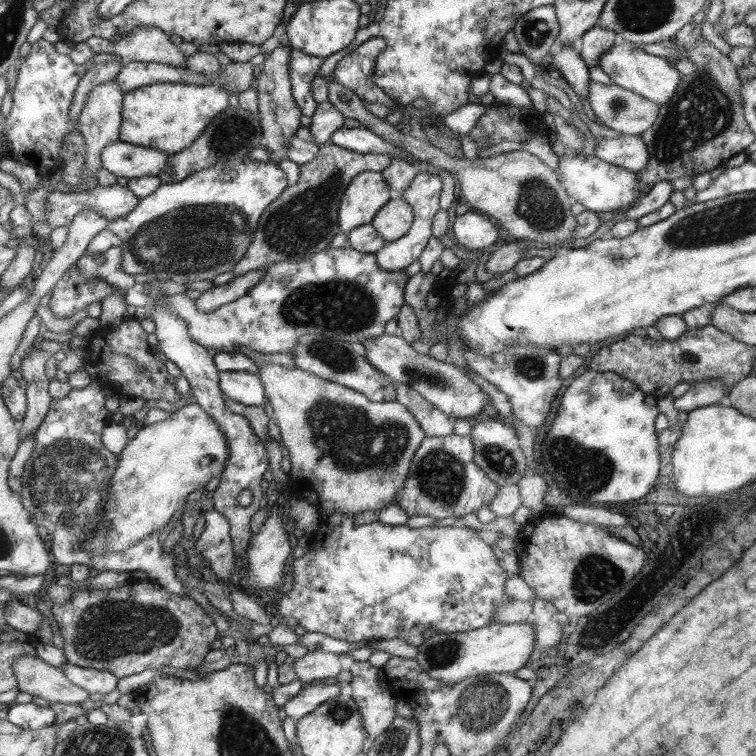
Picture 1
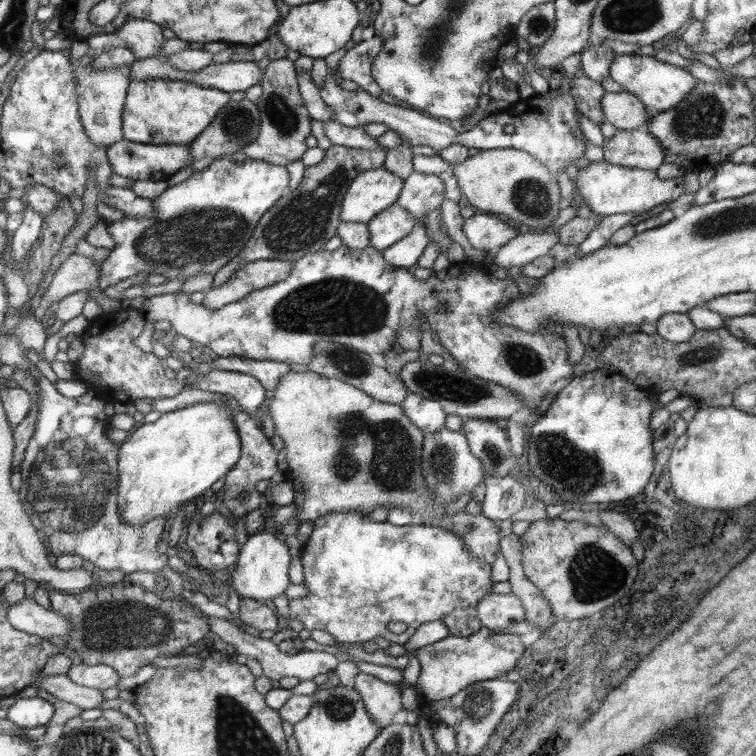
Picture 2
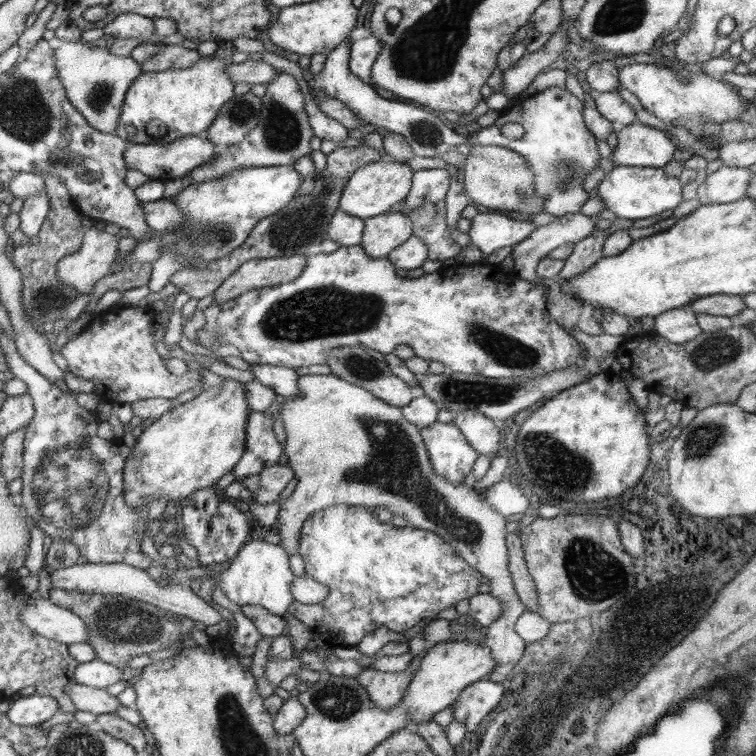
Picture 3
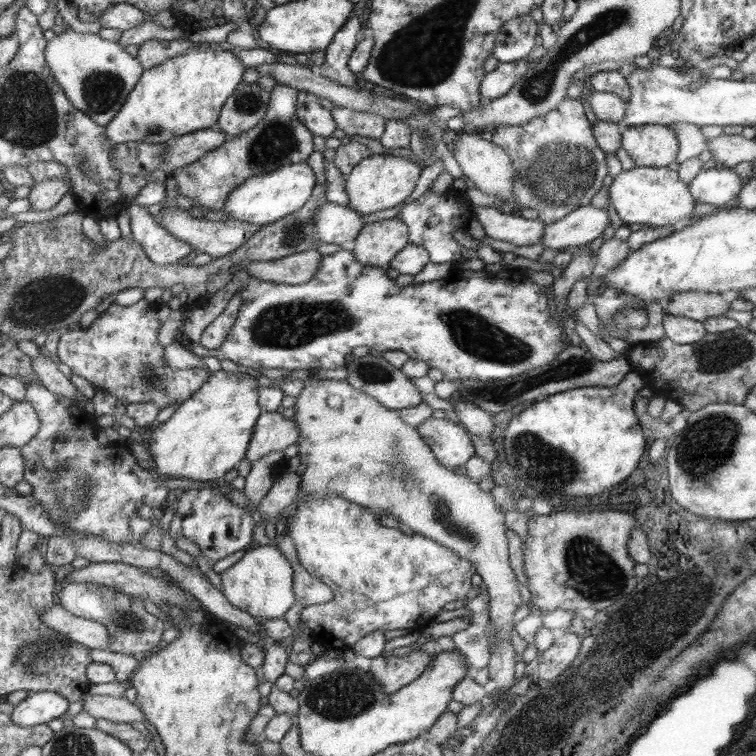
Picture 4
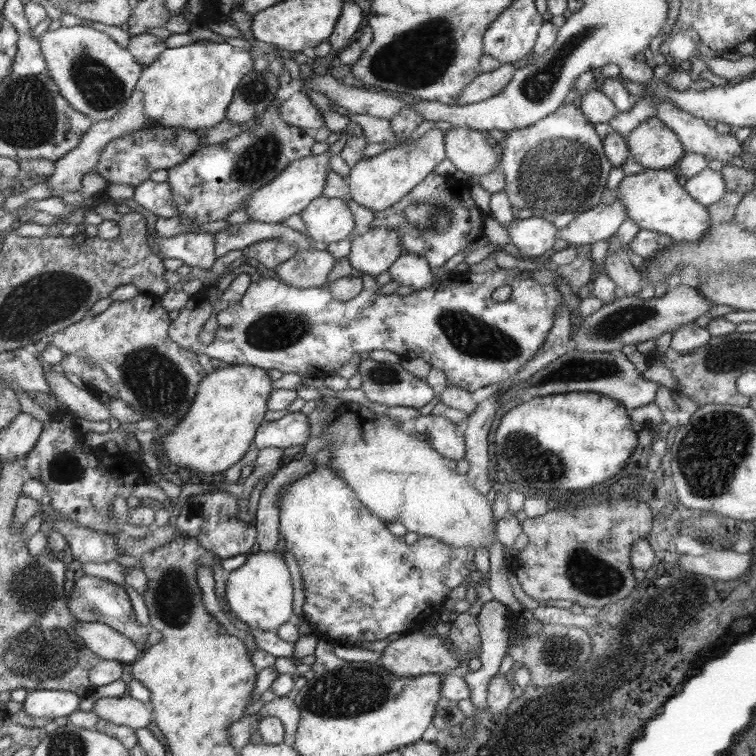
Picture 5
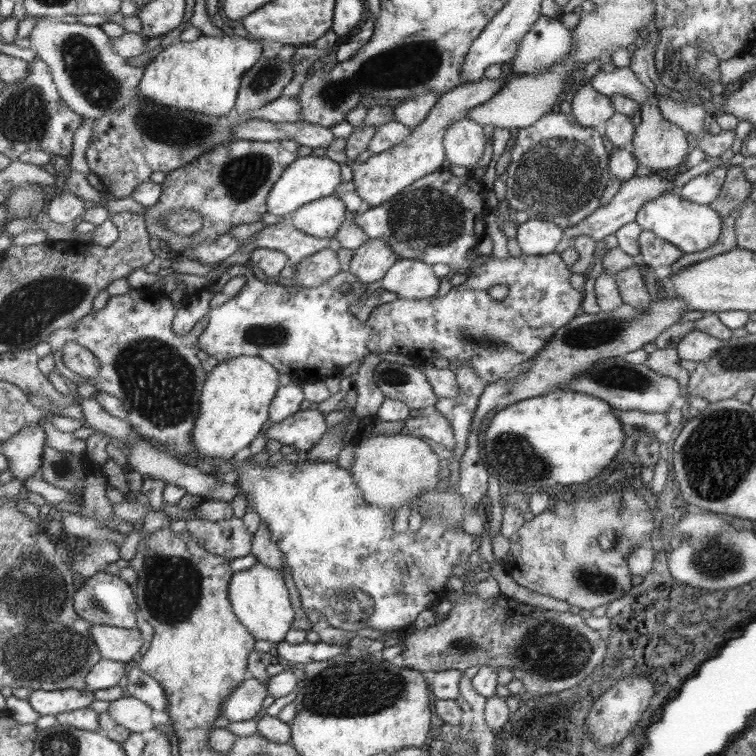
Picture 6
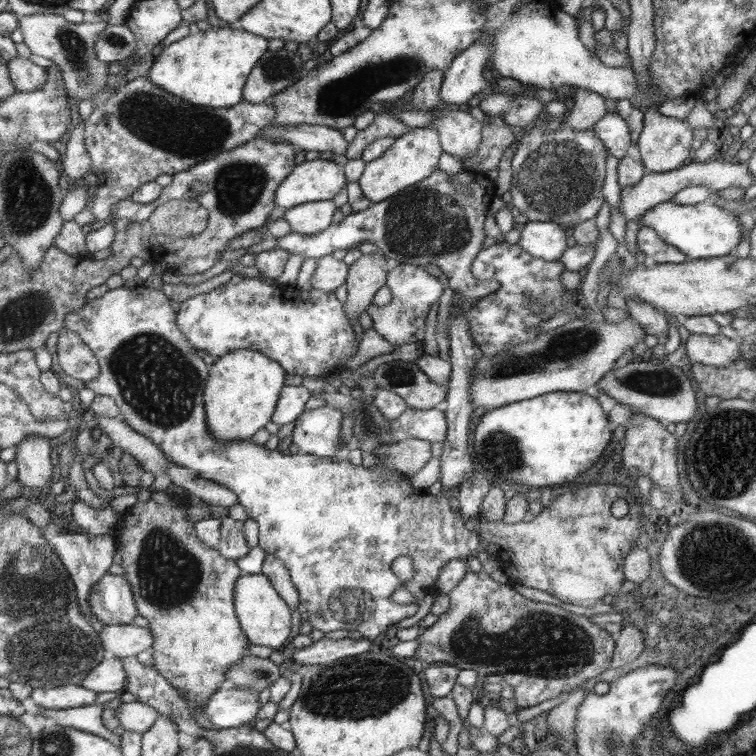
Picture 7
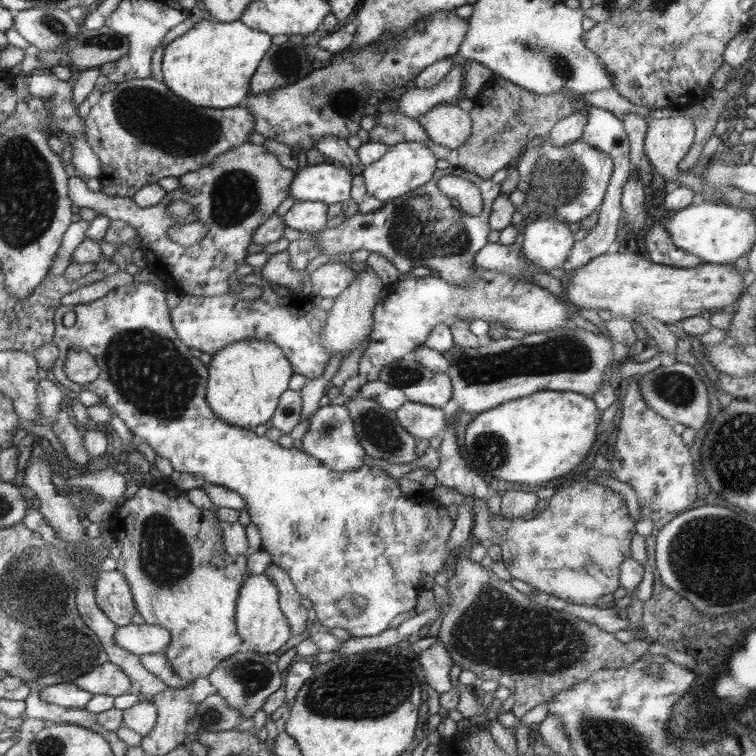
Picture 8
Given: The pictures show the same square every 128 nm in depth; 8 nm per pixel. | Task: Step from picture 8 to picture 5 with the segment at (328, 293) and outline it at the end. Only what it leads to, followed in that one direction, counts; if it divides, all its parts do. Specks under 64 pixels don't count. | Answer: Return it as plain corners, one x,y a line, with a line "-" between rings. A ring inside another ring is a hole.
300,250
275,272
288,286
310,289
328,284
335,267
335,256
324,250

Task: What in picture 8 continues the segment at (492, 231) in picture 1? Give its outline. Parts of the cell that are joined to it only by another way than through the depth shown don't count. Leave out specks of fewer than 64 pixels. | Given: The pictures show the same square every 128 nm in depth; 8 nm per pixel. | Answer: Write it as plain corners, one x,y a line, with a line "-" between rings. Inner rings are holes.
528,218
522,232
522,253
546,272
552,268
567,268
575,246
575,229
575,226
556,219

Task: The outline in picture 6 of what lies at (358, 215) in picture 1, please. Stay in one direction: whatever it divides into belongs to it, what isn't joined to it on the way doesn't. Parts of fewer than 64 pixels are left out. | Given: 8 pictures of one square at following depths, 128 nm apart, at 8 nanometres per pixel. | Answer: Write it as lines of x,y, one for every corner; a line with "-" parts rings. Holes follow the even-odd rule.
505,72
498,79
491,80
484,77
478,82
458,85
439,96
438,102
434,104
434,108
430,110
428,116
404,141
384,152
370,155
366,162
358,164
358,162
354,161
352,165
353,181
358,195
370,208
380,206
413,185
420,178
440,171
444,160
446,160
444,158
445,146
442,146
442,136
446,136
446,128
451,128
451,125
455,124
456,121
466,117
468,110
488,102
503,88
504,84
507,84
508,78
509,75

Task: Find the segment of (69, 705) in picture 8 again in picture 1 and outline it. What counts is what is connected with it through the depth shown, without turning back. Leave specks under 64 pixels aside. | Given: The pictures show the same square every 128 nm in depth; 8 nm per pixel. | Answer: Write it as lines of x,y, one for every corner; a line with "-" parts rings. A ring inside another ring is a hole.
34,702
8,706
8,722
16,724
21,729
39,730
55,724
55,711
52,706
38,706

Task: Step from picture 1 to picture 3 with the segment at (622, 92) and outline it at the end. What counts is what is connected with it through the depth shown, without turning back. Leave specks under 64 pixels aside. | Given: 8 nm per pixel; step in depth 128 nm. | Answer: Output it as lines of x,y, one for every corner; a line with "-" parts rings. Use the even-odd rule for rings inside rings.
591,89
590,96
596,102
598,112
618,127
625,127
638,122
636,113
618,92
598,92

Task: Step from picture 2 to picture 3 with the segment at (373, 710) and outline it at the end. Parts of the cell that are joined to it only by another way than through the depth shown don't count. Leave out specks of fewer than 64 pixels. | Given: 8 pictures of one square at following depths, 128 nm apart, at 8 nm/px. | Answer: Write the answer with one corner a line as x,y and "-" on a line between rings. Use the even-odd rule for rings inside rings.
370,666
356,678
376,706
388,711
399,705
402,690
411,685
413,675
409,667
404,672
383,673

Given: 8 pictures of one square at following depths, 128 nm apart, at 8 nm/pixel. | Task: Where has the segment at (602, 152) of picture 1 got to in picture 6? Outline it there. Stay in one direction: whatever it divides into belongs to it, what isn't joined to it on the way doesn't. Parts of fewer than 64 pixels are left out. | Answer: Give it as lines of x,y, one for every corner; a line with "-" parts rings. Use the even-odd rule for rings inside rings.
652,97
652,100
641,104
641,121
635,129
633,155
642,167
652,171
668,170
680,166
686,156
688,156
688,137
687,131
682,130
676,123
668,121
659,109
659,99

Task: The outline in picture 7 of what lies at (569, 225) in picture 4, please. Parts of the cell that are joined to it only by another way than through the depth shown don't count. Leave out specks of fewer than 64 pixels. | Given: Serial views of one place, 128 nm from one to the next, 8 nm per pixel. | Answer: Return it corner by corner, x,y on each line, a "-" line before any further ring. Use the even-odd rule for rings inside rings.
715,156
712,160
705,163
694,160
688,166
681,166
679,169
670,172
647,172
636,186
630,189
622,189
620,200
620,211
622,211
626,221
636,221
642,218
643,214
652,208
658,207
664,202
673,201
678,191
689,188
690,186
706,186
710,191
719,191
726,194
732,188
748,189
754,185
754,175
750,173
746,163
733,164
730,161
721,160
720,156

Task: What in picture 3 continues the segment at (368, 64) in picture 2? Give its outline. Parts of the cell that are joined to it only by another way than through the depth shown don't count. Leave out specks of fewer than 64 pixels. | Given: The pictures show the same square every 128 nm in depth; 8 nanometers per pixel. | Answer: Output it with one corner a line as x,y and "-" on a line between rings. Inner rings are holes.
372,35
368,38
362,38
352,42
350,48
349,69
360,78
360,80
372,85
372,65
380,55
382,42

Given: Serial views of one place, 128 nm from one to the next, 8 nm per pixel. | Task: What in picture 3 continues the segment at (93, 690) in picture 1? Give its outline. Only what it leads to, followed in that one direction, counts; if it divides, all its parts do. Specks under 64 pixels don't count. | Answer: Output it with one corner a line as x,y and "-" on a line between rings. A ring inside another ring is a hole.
96,658
87,663
80,663
75,671
75,682
90,688
107,689
110,685
127,679
128,674
112,663

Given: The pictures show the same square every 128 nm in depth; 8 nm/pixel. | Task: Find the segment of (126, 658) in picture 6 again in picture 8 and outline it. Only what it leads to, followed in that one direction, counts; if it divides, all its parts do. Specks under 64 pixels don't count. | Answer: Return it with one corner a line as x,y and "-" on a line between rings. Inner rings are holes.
130,622
126,626
117,626
114,643
132,654
160,654
166,652
170,644
170,631
150,623
137,625

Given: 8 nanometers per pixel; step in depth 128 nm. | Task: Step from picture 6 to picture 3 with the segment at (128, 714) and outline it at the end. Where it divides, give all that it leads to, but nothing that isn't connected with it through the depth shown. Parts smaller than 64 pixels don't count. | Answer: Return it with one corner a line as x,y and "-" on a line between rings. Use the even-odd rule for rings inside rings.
76,682
67,685
67,693
77,710
96,714
116,714
121,707
116,696
108,694
106,689
90,688

